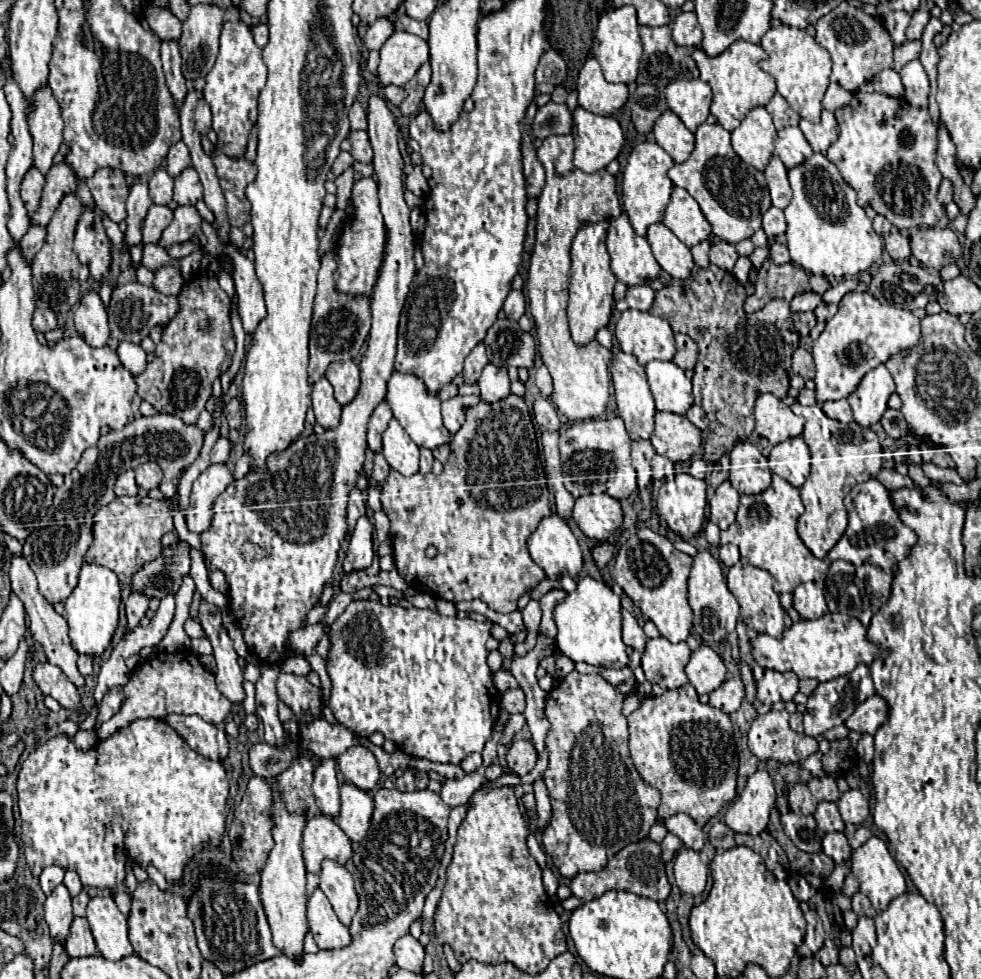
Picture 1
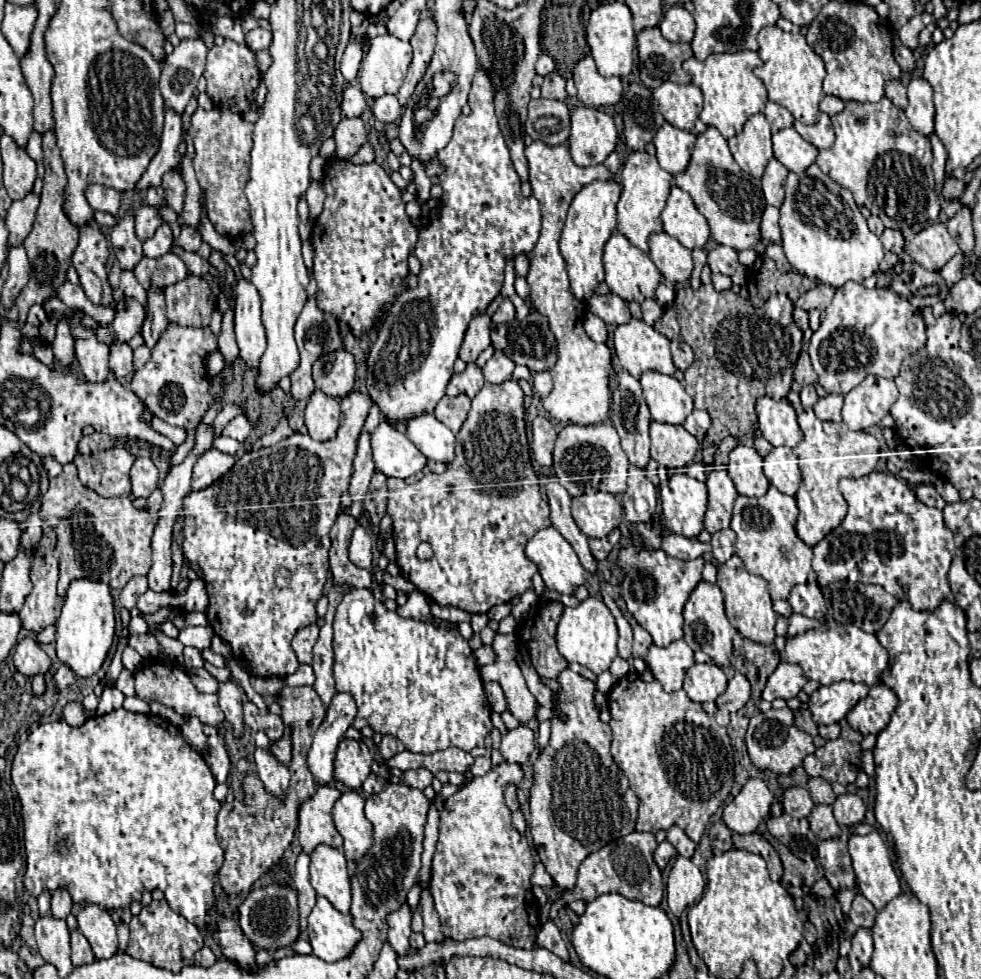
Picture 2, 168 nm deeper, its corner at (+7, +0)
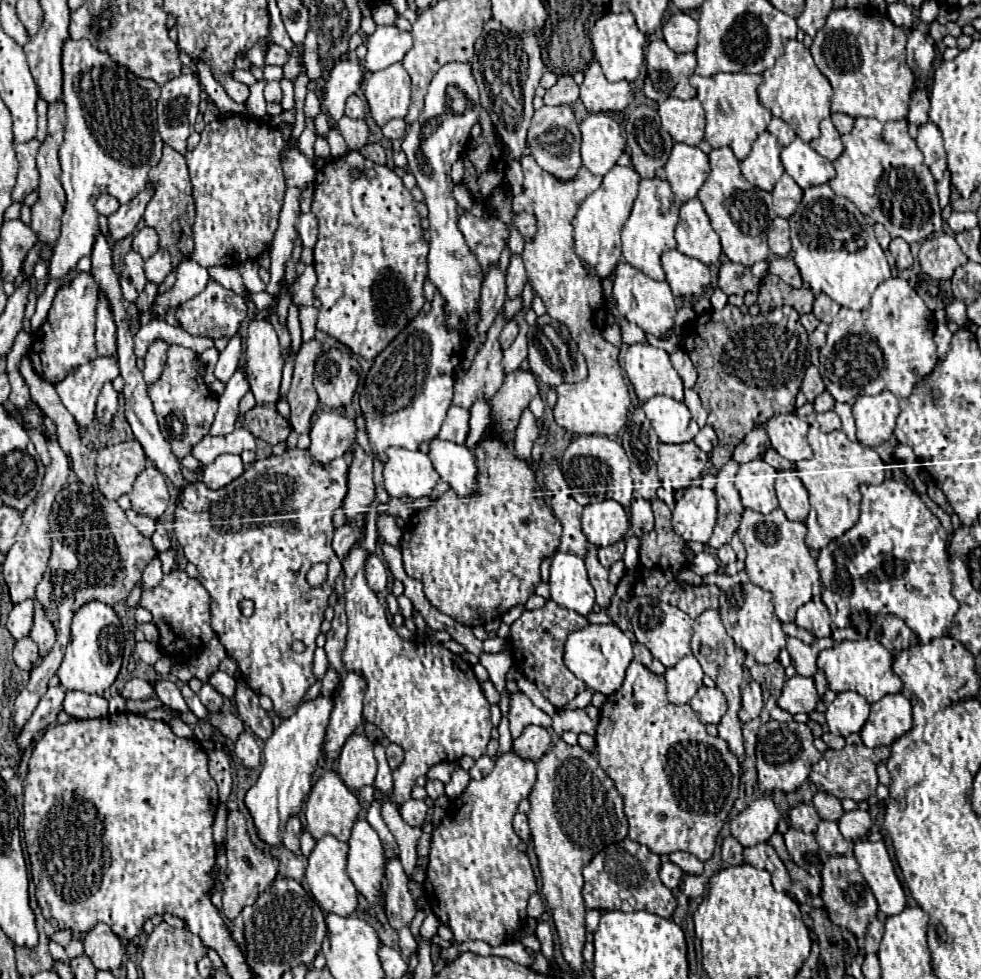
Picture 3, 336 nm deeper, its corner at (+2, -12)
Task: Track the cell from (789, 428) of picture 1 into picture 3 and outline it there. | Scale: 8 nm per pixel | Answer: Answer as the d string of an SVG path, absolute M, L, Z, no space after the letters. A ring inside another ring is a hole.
M778 414L766 422L766 432L772 448L790 462L800 462L812 456L812 448L806 440L808 422L796 414Z

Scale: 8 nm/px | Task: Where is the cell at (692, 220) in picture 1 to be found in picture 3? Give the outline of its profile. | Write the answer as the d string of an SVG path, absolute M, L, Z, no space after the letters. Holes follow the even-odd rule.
M692 198L686 204L682 204L680 220L676 226L676 242L678 252L696 258L706 266L718 262L722 254L720 238L712 230L710 220L698 198Z

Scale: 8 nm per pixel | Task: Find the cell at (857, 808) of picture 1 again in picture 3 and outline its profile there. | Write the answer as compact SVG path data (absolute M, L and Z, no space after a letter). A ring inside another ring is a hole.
M852 810L852 812L844 812L842 818L838 820L838 828L842 832L842 836L850 842L856 838L862 838L868 834L872 826L872 820L868 816L868 812L864 810Z

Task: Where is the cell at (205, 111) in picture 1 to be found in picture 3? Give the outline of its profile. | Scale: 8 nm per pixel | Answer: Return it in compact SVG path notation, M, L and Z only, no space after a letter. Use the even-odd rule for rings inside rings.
M220 116L214 122L206 124L200 132L200 142L194 152L186 154L190 182L192 182L192 196L196 202L196 218L192 226L192 240L194 250L190 260L198 262L200 266L238 266L246 260L258 258L268 246L272 244L274 230L278 226L278 214L284 204L284 172L280 164L280 150L284 146L282 134L262 120L254 120L250 116L232 118Z

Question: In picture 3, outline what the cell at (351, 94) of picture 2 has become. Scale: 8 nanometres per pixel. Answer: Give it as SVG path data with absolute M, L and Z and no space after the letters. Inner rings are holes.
M354 94L354 96L350 96L348 100L346 100L346 108L344 108L344 114L348 116L348 118L364 118L366 116L366 102L364 102L364 98L360 96L360 94Z

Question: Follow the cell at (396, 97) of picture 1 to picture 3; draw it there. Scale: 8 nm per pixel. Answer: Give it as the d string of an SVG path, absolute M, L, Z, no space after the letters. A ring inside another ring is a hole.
M394 118L394 120L390 120L390 122L386 122L386 124L382 126L382 134L384 134L386 138L390 138L390 140L402 138L404 132L406 132L406 122L404 122L402 118Z

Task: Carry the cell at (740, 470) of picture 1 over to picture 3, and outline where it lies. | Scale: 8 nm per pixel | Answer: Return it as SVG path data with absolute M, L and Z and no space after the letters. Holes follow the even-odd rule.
M762 458L740 464L736 474L736 488L740 492L744 508L770 514L778 508L778 500L774 494L776 470L766 464Z

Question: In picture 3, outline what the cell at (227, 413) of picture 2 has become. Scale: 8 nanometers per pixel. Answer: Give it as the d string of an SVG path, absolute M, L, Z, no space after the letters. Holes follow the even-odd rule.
M250 392L240 400L240 406L238 406L238 418L236 418L236 428L244 426L244 414L246 414L254 404L256 404L256 402L254 402L254 396L252 396Z

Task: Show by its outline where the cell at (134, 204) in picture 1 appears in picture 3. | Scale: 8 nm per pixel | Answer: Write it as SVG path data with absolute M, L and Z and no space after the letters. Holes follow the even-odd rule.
M130 250L124 256L124 266L120 274L120 286L122 286L122 296L128 302L136 302L138 294L144 290L146 284L146 274L144 274L144 260L138 252Z

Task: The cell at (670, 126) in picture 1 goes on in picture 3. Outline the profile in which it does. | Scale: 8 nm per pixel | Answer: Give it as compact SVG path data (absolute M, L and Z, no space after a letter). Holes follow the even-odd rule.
M678 142L672 148L664 170L676 198L686 202L694 198L700 186L704 184L710 172L710 164L708 156L698 146L688 146Z

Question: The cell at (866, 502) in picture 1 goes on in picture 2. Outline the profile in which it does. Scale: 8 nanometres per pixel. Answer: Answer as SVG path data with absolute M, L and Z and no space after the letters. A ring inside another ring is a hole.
M871 472L861 478L841 478L839 488L849 504L845 520L831 530L819 544L813 546L813 570L821 588L837 580L857 580L863 584L879 584L897 600L909 600L913 610L933 612L941 600L953 600L947 584L947 572L953 558L953 534L943 524L943 512L939 508L925 506L907 482L893 474Z

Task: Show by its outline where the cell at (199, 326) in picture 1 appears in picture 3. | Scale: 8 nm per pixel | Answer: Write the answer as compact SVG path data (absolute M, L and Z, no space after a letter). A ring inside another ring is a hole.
M172 344L168 348L168 360L162 376L148 386L148 394L154 402L154 412L162 434L166 436L166 440L172 446L172 452L178 458L190 454L190 448L208 434L210 424L214 422L214 414L218 410L218 400L212 398L212 392L206 388L200 366L202 362L198 352Z

